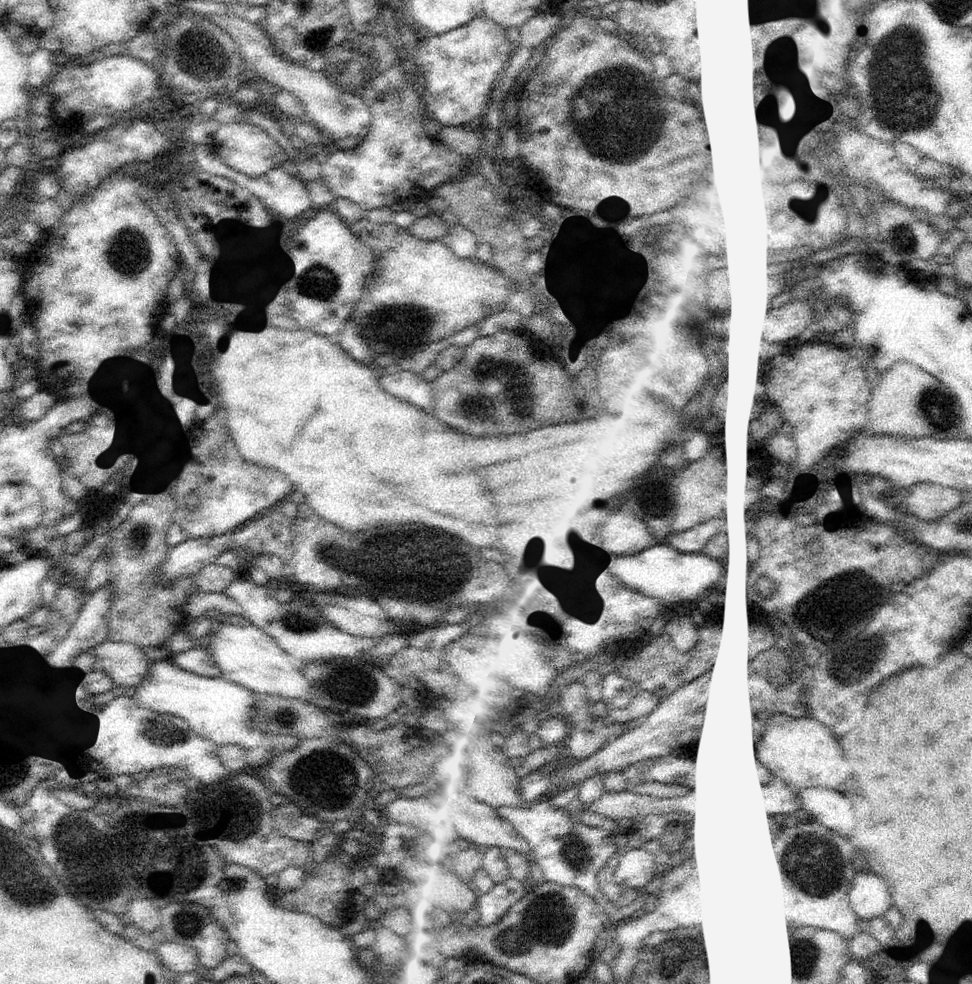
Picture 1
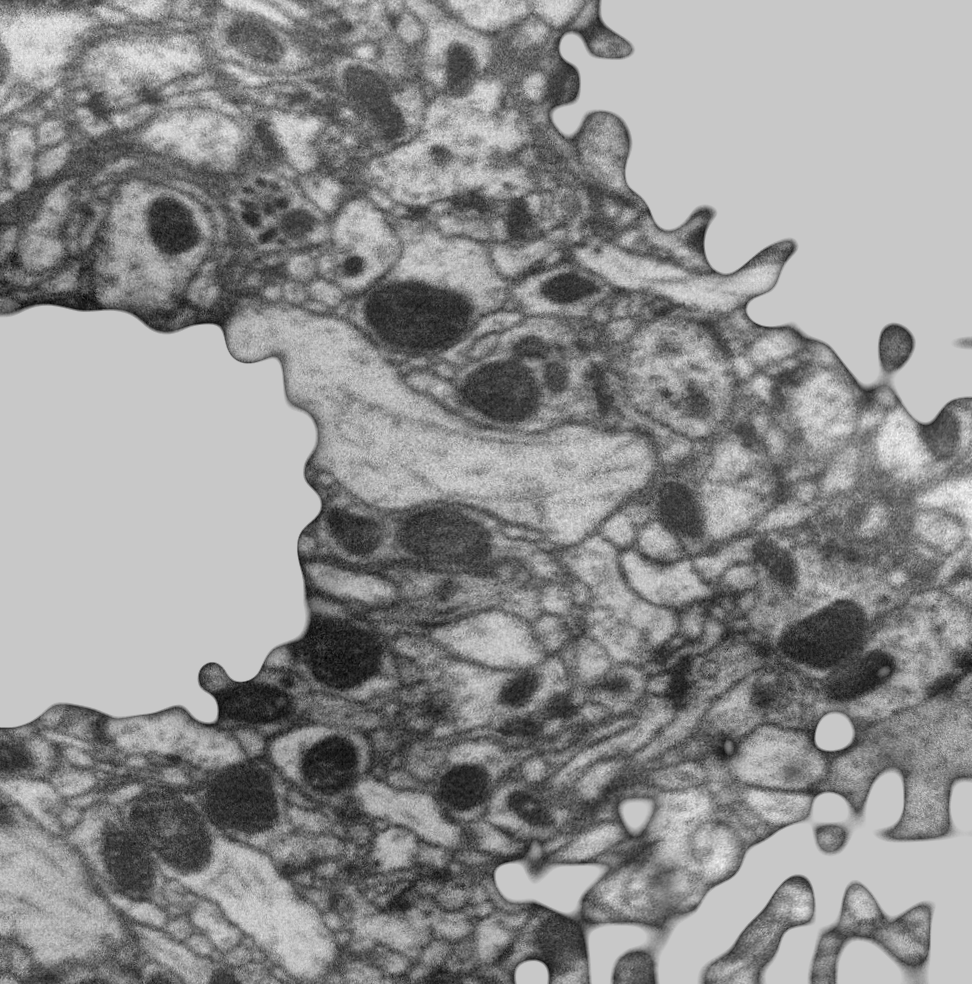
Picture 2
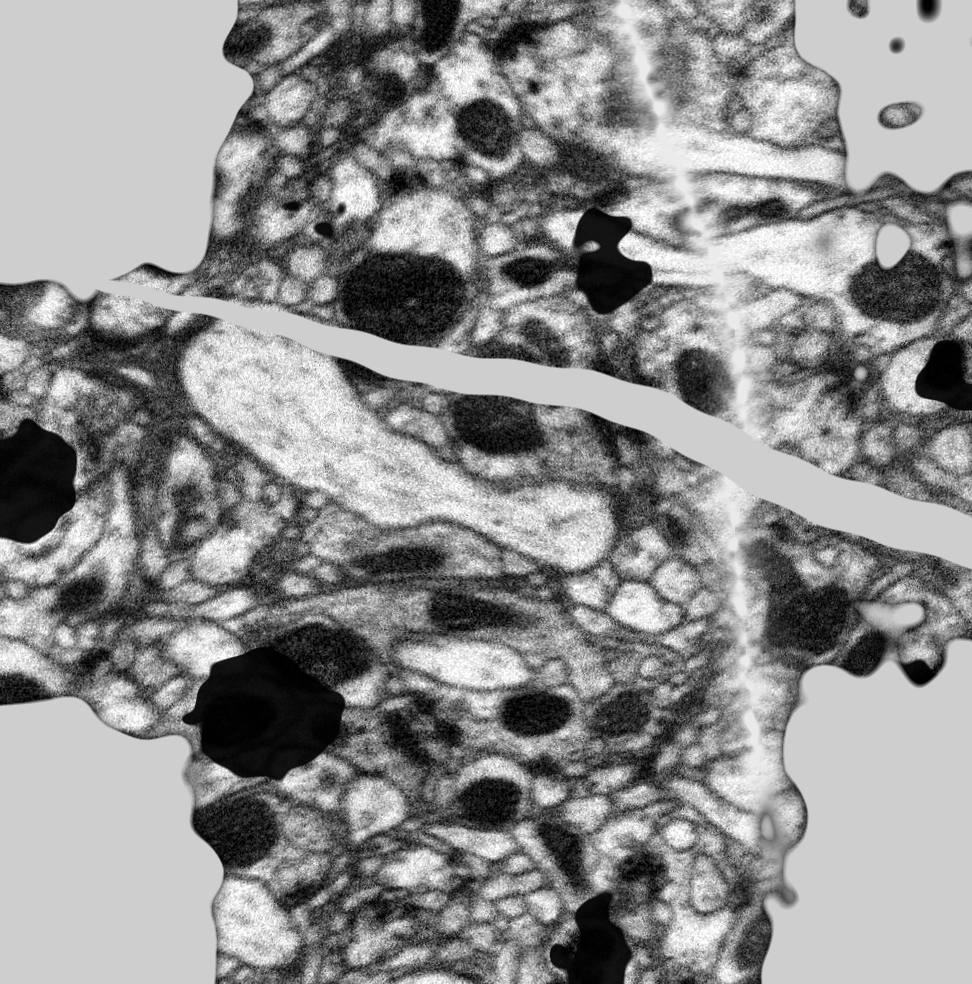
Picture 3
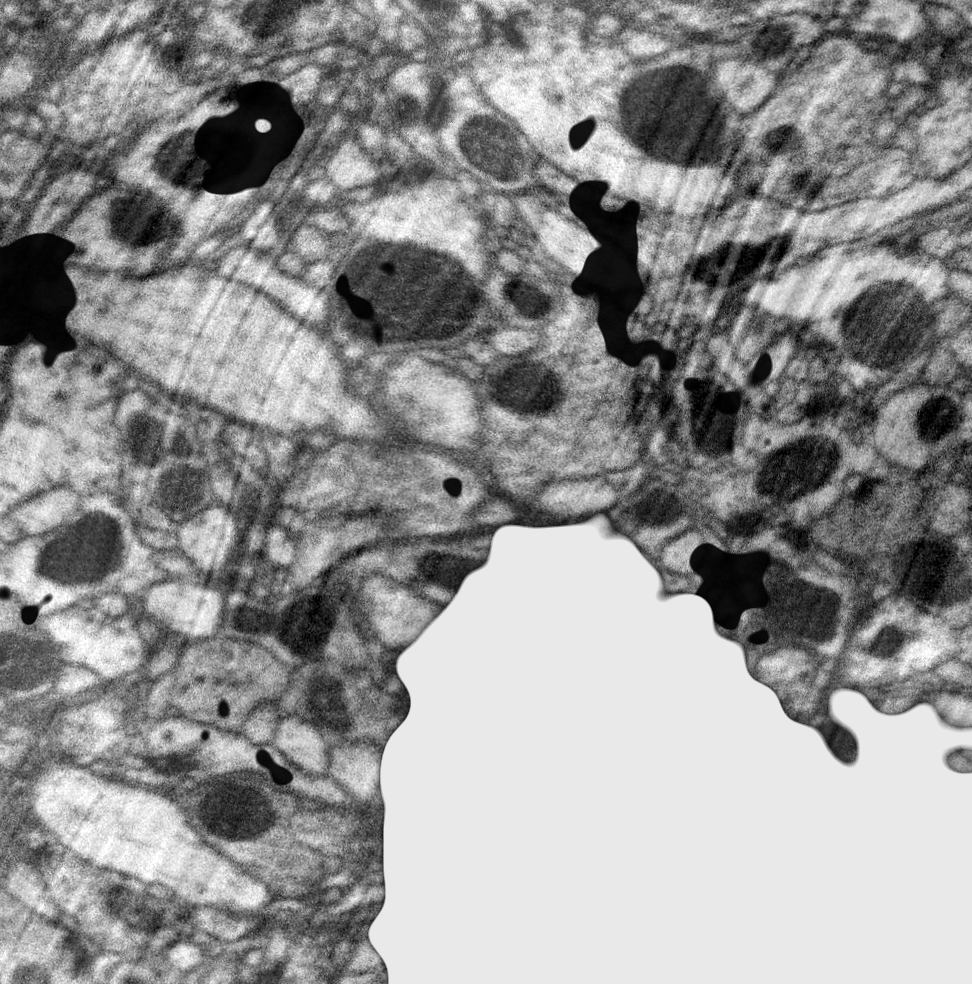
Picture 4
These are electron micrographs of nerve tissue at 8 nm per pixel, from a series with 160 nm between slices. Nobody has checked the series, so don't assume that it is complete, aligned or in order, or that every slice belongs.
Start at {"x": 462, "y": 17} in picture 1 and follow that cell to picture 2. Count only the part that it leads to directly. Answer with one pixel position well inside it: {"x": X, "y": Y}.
{"x": 488, "y": 2}

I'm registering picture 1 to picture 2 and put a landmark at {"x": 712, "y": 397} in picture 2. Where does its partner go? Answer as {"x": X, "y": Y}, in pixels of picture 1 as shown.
{"x": 697, "y": 386}

